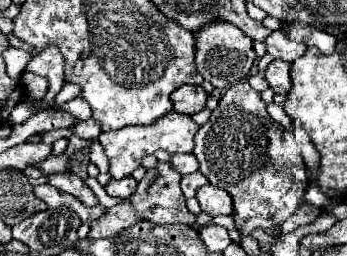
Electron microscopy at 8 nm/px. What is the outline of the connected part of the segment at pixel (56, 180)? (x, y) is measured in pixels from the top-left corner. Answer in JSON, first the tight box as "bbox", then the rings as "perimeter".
{"bbox":[50,172,98,206],"perimeter":[[[64,172],[64,174],[52,174],[50,182],[52,186],[56,186],[58,190],[72,194],[76,200],[80,200],[84,206],[98,206],[98,198],[94,196],[94,192],[84,184],[82,178],[78,178],[72,172]]]}

